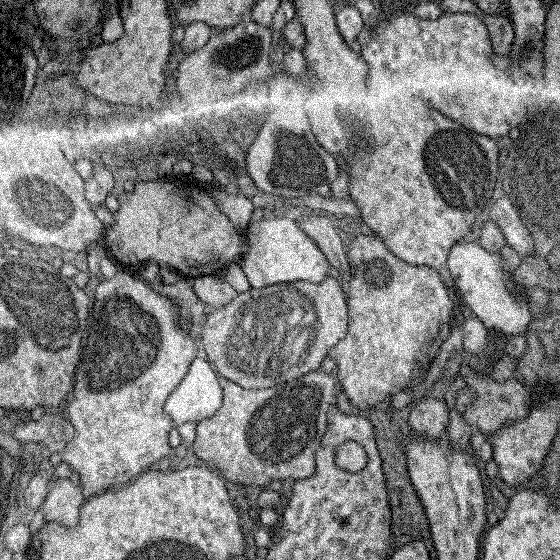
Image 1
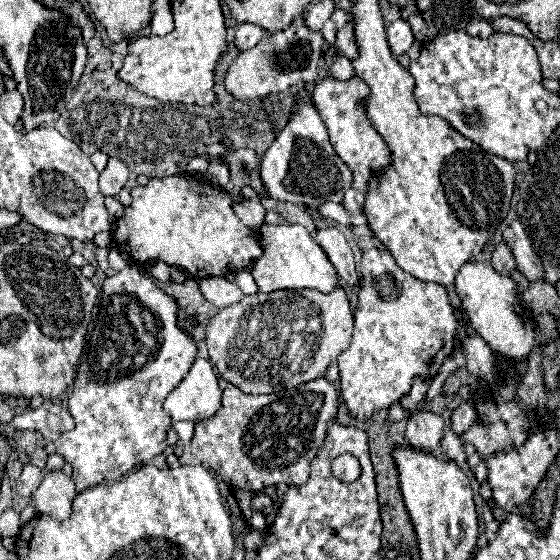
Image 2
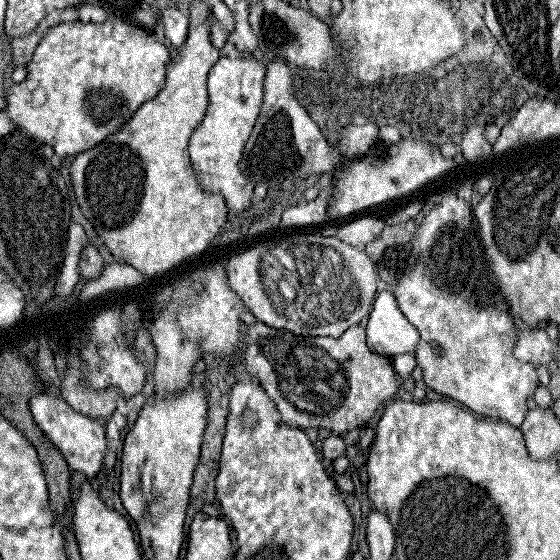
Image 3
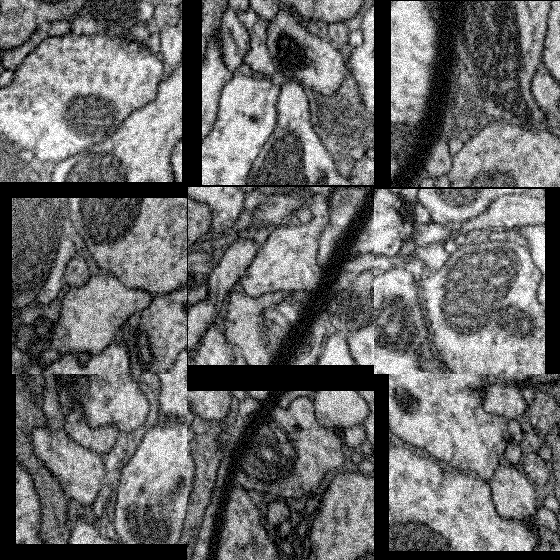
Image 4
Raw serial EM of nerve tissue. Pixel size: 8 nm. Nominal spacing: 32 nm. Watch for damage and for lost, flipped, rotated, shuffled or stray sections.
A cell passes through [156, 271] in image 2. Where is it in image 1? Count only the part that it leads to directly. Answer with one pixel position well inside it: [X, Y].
[150, 271]

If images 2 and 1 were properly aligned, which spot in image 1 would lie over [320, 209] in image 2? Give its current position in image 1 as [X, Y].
[306, 200]

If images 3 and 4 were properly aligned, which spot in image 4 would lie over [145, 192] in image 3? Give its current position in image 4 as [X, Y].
[139, 212]

